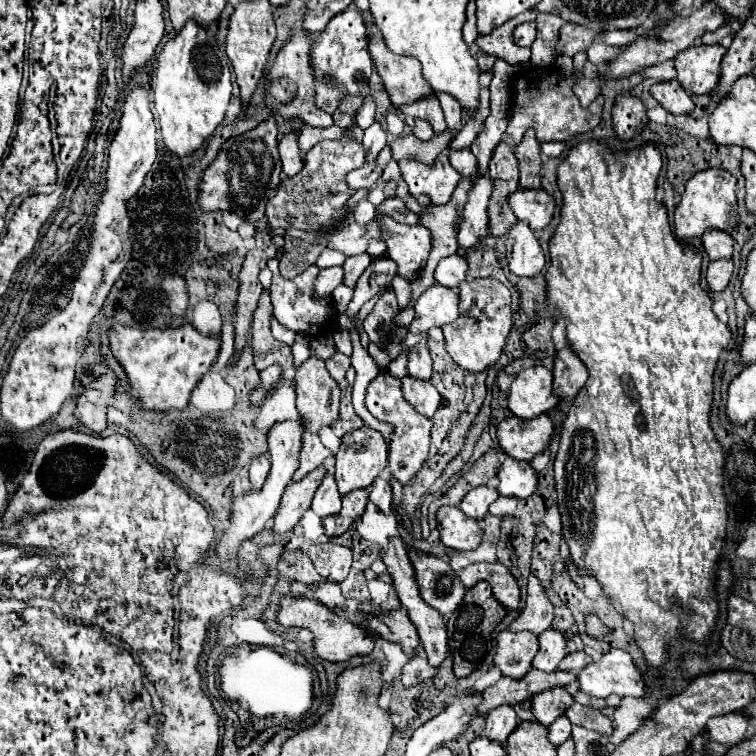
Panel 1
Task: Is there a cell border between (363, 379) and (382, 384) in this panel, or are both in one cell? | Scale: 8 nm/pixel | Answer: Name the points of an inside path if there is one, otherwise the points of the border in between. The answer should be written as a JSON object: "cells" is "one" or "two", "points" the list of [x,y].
{"cells":"two","points":[[379,372],[378,376],[370,382],[366,390],[365,405],[374,418],[388,424]]}

